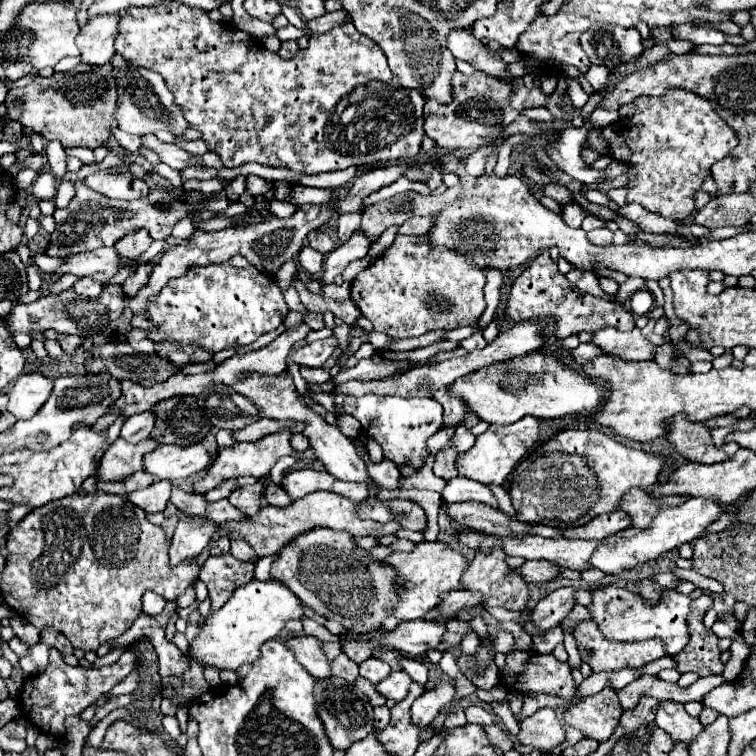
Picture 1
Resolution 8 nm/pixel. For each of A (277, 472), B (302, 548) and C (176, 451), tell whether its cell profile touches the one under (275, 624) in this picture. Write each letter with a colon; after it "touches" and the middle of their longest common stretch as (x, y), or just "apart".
A: apart
B: touches (289, 589)
C: apart

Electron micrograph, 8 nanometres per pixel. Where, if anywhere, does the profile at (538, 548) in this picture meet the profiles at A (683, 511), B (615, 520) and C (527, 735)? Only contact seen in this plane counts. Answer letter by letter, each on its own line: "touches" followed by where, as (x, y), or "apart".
A: touches (591, 554)
B: touches (581, 539)
C: apart

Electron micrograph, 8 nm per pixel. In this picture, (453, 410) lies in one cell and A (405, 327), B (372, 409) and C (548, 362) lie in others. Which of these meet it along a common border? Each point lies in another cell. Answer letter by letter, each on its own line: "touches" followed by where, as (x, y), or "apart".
A: apart
B: touches (442, 408)
C: touches (458, 399)

